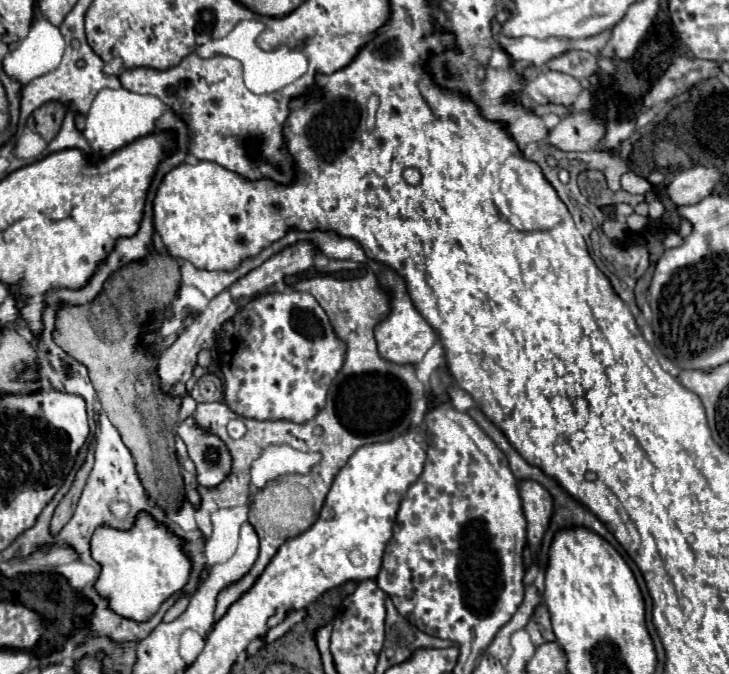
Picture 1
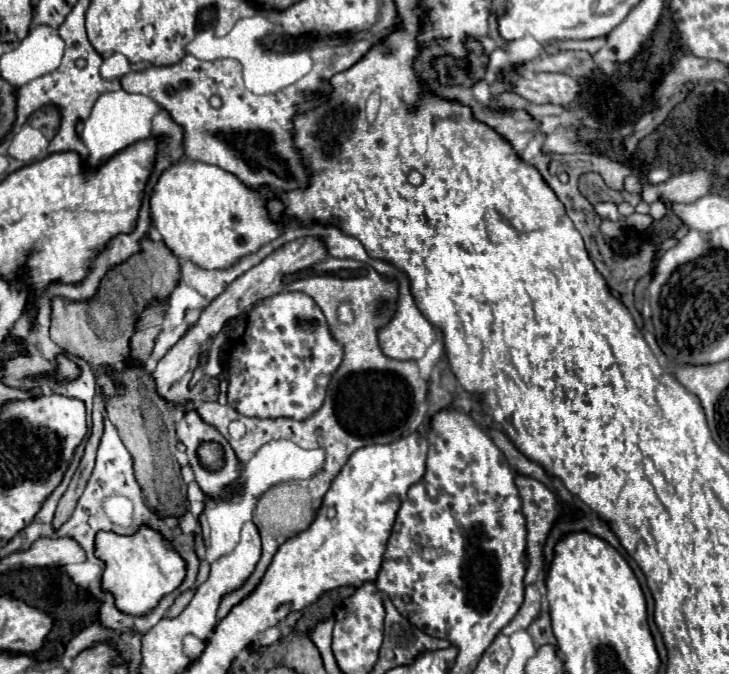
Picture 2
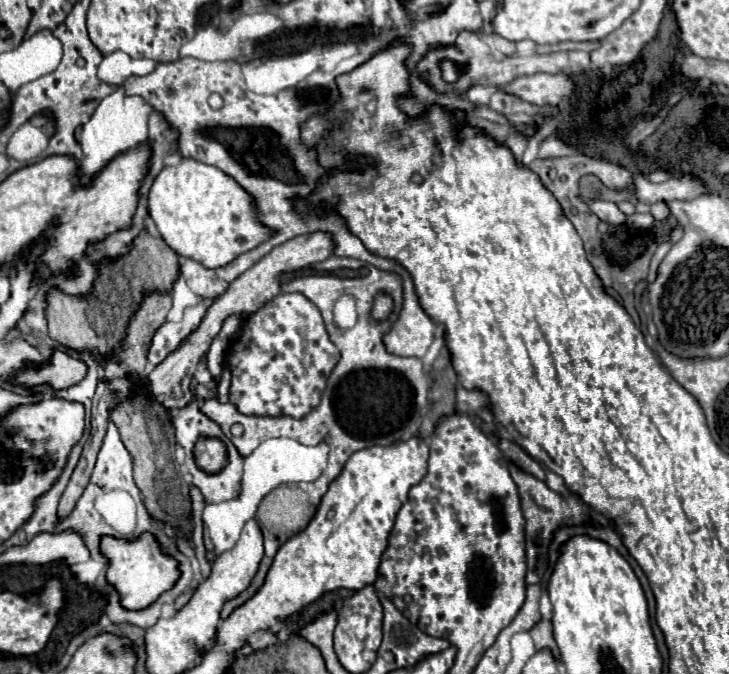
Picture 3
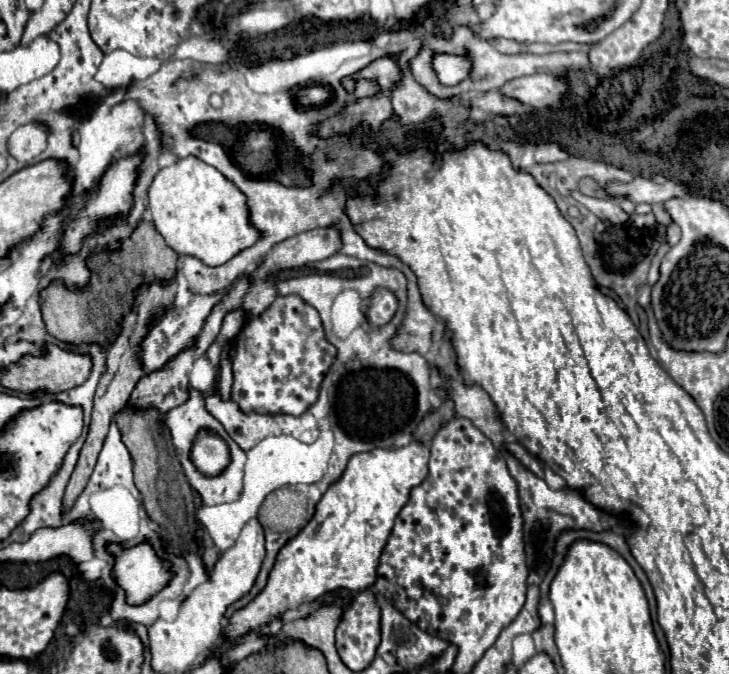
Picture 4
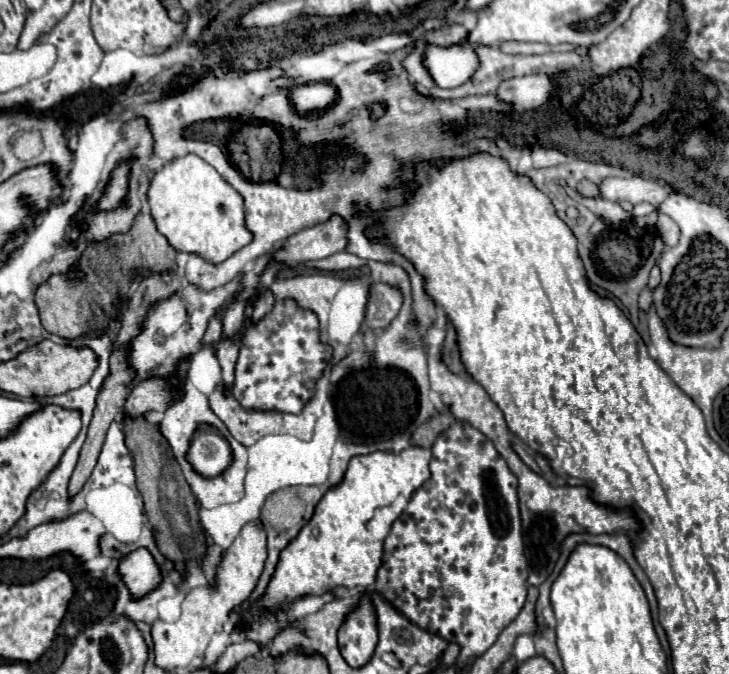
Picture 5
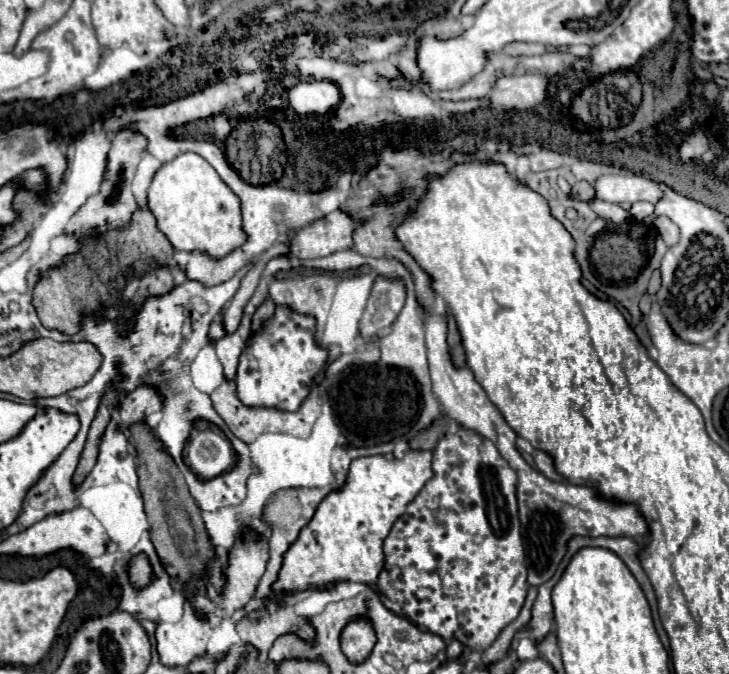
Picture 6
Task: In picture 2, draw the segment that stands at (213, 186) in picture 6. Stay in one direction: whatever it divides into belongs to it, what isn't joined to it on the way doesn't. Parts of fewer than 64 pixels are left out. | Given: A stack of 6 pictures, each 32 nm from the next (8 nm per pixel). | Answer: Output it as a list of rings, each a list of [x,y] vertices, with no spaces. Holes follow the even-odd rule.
[[[182,160],[176,166],[170,166],[168,170],[164,170],[160,174],[160,178],[152,190],[152,196],[150,196],[150,216],[152,216],[154,226],[162,234],[164,244],[178,258],[192,260],[194,264],[208,268],[208,270],[228,268],[238,258],[242,258],[250,252],[256,252],[262,244],[268,244],[270,240],[280,236],[282,228],[278,224],[268,222],[268,214],[266,214],[264,204],[262,204],[264,196],[266,196],[266,190],[260,194],[252,192],[236,176],[224,172],[218,166]]]

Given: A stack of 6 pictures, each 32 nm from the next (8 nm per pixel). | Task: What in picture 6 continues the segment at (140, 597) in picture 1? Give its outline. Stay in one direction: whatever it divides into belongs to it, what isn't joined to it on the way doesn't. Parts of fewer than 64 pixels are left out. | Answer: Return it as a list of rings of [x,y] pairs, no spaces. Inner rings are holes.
[[[138,554],[138,556],[132,558],[130,574],[132,574],[130,580],[132,580],[136,586],[144,586],[144,584],[150,582],[150,578],[152,578],[152,568],[150,568],[150,564],[148,564],[148,560],[146,560],[144,554]]]

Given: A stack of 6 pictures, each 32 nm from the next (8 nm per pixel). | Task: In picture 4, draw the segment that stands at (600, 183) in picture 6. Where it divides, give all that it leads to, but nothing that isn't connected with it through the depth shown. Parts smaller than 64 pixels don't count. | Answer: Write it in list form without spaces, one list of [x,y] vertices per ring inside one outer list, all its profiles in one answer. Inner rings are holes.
[[[642,176],[632,178],[630,182],[608,182],[604,186],[604,192],[610,198],[628,198],[630,202],[648,202],[648,204],[662,204],[674,196],[686,196],[688,190],[682,184],[676,184],[672,180],[666,180],[664,184],[656,184],[654,180],[646,180]]]

